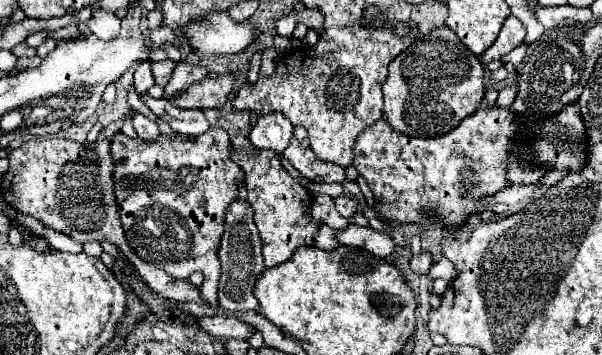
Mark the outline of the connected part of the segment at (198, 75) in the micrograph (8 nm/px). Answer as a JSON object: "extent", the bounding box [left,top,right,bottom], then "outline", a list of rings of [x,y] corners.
{"extent":[164,63,206,99],"outline":[[[178,63],[178,67],[172,73],[172,79],[168,81],[168,85],[164,87],[164,99],[168,97],[176,97],[180,93],[184,93],[190,85],[202,81],[206,77],[206,69],[198,63],[198,65],[190,65],[190,63]]]}

